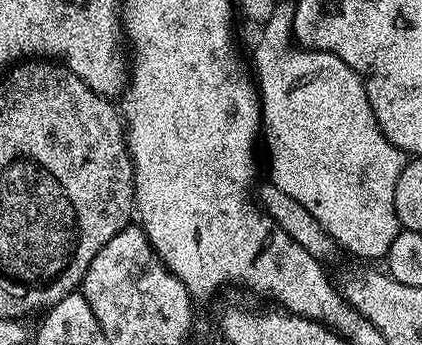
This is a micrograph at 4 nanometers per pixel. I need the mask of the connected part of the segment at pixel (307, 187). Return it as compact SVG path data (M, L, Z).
M268 37L265 41L260 41L256 45L254 81L258 86L260 95L262 145L263 148L264 145L268 148L268 169L272 172L272 177L270 177L271 184L282 187L282 191L286 191L286 195L298 199L298 203L302 203L302 207L306 207L306 211L310 211L310 215L314 215L314 219L318 219L318 223L322 223L322 227L335 239L337 246L343 252L345 249L346 252L353 253L356 257L387 258L390 243L394 243L394 239L402 231L400 220L394 211L394 187L398 183L398 175L402 175L404 170L406 154L398 147L394 147L394 143L390 143L383 131L378 127L378 123L374 119L374 111L370 107L370 99L366 95L364 80L351 67L346 63L342 63L342 59L332 53L296 52L300 53L287 53L284 50L283 43L275 41L272 37Z

